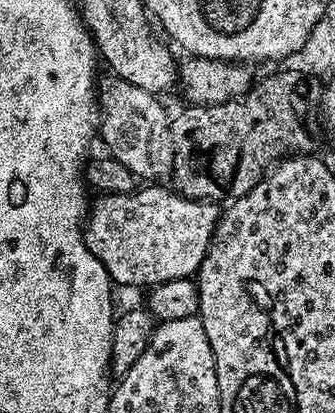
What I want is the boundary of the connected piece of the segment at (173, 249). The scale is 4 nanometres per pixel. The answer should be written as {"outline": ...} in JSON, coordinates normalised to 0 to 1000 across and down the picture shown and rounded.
{"outline":[[[445,446],[436,460],[421,455],[400,458],[391,470],[301,470],[299,477],[269,496],[260,511],[260,525],[248,550],[248,564],[254,571],[254,588],[260,600],[281,620],[307,639],[307,649],[325,663],[328,676],[352,695],[361,692],[433,692],[430,697],[454,697],[463,692],[484,692],[516,678],[534,678],[537,673],[576,673],[588,656],[597,654],[606,630],[618,620],[624,608],[624,593],[636,586],[636,569],[648,562],[648,540],[654,535],[654,499],[645,489],[573,489],[567,479],[549,479],[540,470],[528,467],[510,455],[490,460],[490,448],[481,446]]]}

